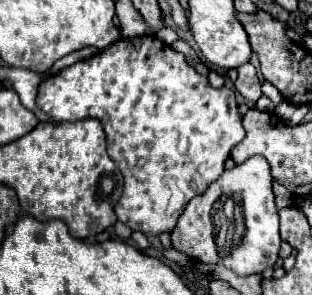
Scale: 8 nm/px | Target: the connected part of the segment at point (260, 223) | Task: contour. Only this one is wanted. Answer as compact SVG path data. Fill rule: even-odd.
M262 155L250 157L234 169L226 169L218 181L184 207L170 233L174 249L200 263L224 265L242 277L274 267L282 239L272 183L270 163Z

